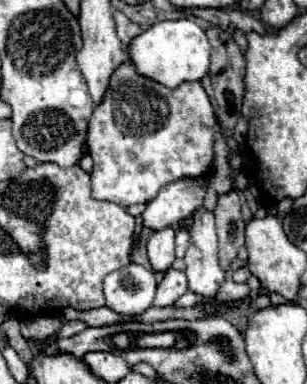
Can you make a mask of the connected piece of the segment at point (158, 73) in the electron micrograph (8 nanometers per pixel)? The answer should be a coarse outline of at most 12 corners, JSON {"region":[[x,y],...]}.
{"region":[[192,20],[156,22],[128,46],[144,76],[202,80],[212,46]]}

